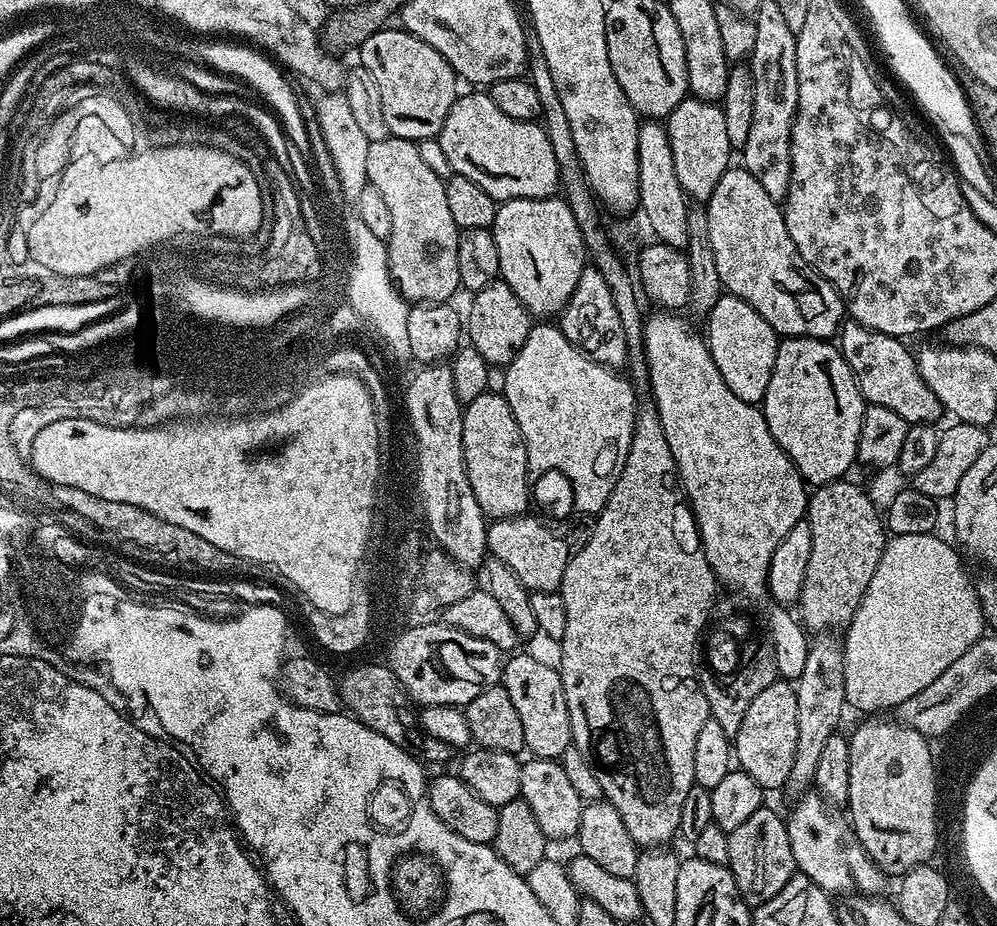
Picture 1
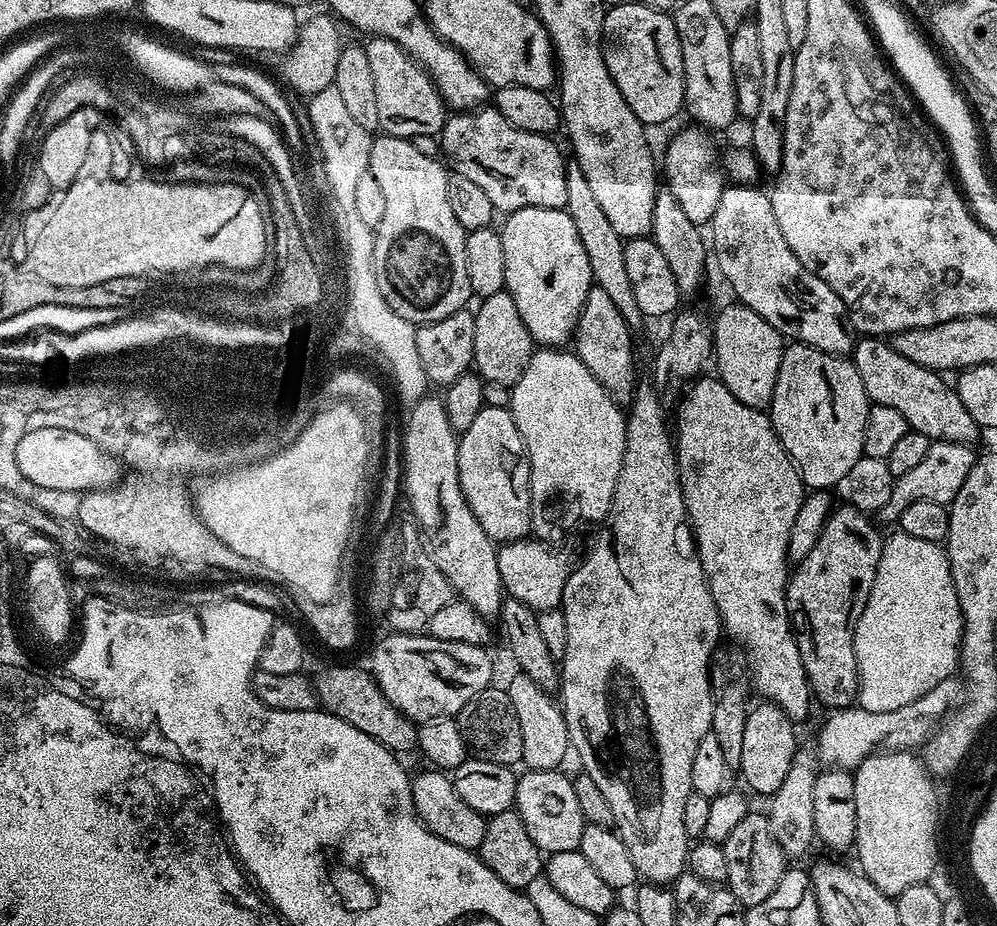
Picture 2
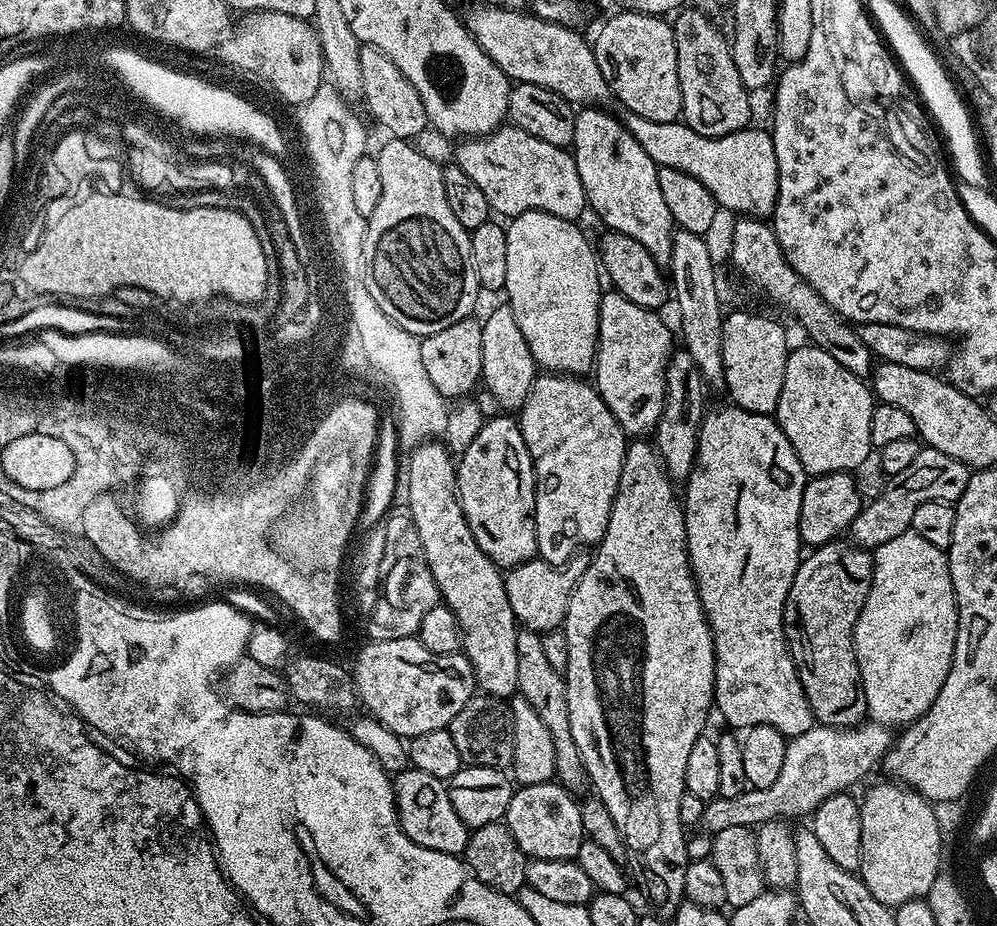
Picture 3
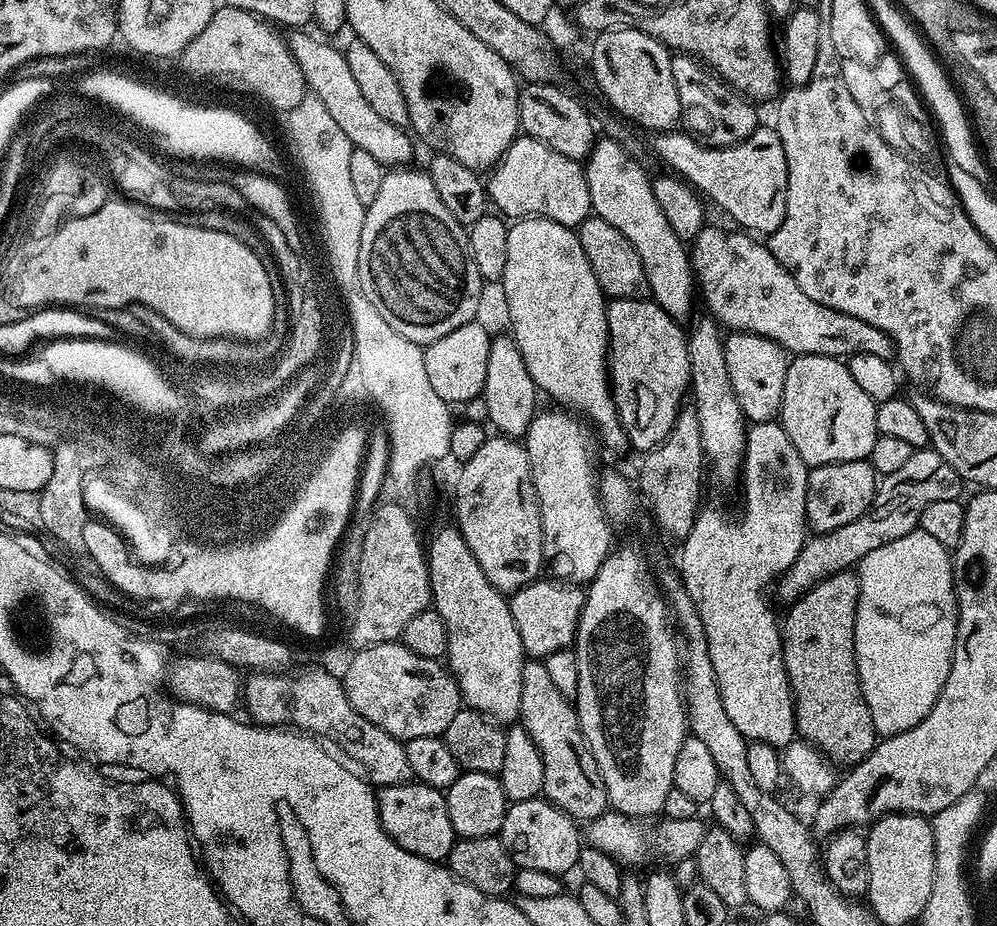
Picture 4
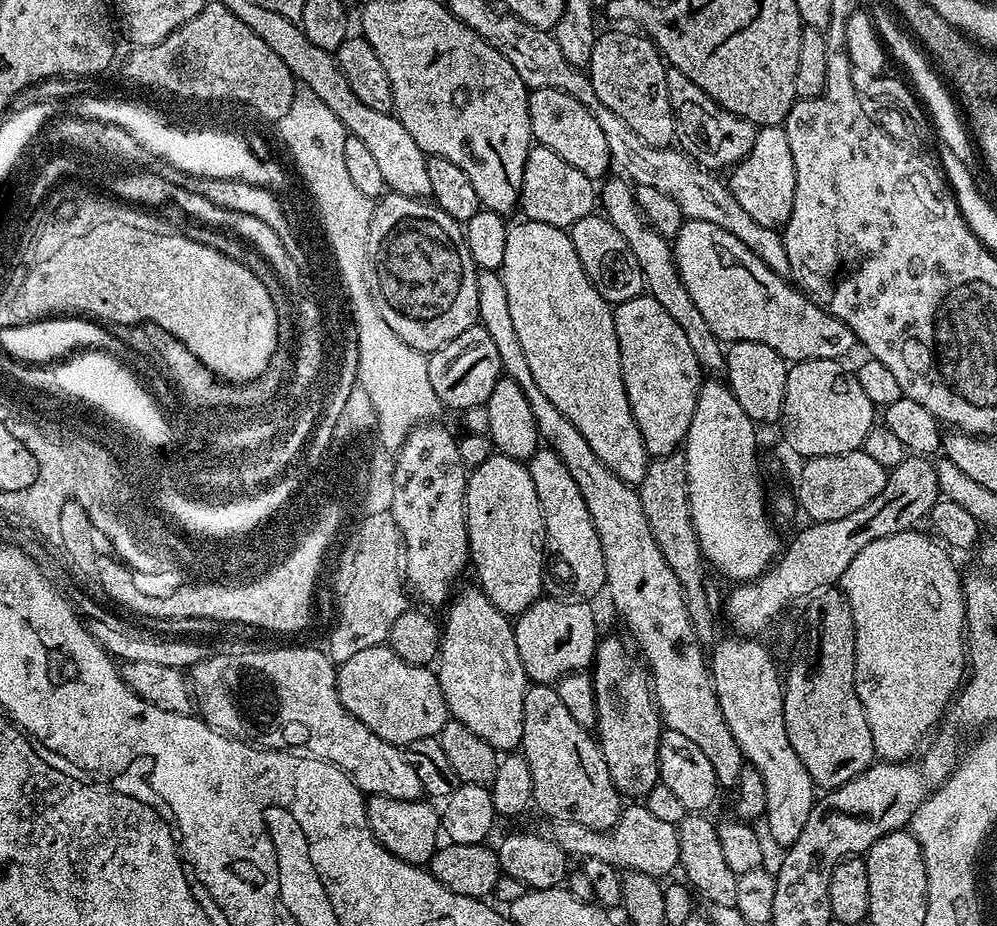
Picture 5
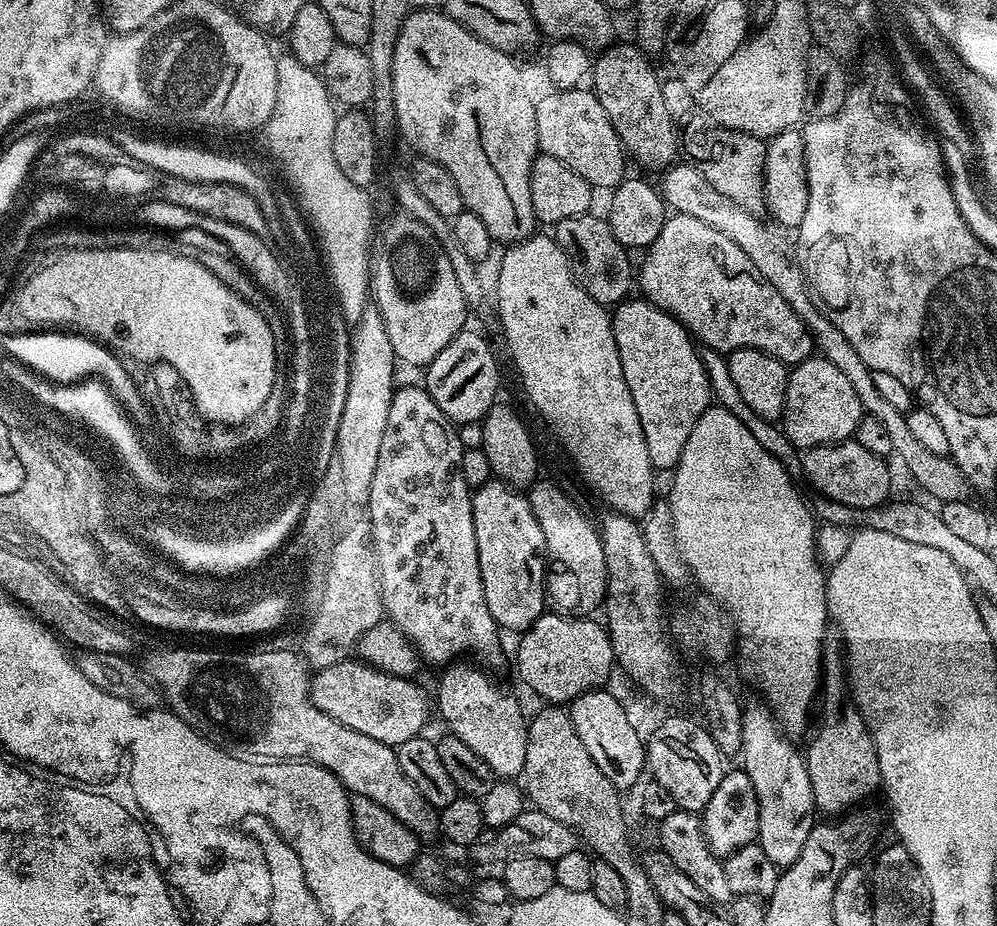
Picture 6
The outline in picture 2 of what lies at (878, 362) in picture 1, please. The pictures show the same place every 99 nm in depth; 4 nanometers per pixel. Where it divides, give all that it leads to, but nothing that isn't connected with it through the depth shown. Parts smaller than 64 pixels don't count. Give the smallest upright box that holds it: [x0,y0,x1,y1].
[850,336,981,444]

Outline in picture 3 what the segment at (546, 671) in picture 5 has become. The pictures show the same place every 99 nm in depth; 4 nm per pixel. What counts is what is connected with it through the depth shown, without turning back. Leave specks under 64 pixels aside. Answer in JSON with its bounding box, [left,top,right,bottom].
[504,558,585,634]

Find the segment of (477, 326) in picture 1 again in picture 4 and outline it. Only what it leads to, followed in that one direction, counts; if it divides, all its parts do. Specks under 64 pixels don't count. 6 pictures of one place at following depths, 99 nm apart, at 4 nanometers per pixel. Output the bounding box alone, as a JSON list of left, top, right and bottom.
[482,334,538,438]

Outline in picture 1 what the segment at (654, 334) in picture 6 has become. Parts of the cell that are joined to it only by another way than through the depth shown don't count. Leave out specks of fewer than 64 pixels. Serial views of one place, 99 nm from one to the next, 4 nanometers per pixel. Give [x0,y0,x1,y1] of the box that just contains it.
[558,266,628,370]

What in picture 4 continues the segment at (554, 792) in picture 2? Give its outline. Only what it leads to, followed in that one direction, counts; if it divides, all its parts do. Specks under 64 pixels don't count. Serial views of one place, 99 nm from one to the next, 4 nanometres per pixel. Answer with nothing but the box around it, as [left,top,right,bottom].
[498,798,582,877]

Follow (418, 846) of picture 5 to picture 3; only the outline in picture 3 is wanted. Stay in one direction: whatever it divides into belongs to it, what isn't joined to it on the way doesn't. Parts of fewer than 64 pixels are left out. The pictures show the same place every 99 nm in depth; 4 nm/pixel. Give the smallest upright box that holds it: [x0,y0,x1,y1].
[392,766,470,857]

